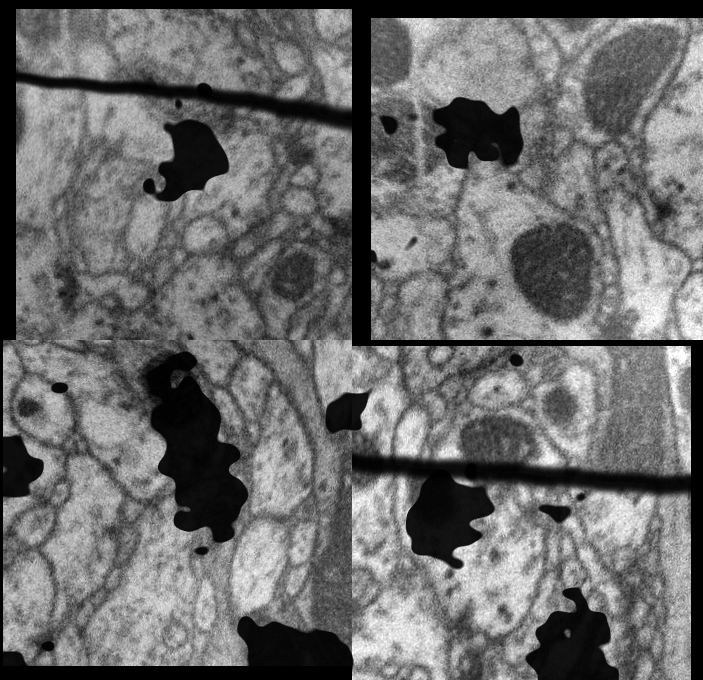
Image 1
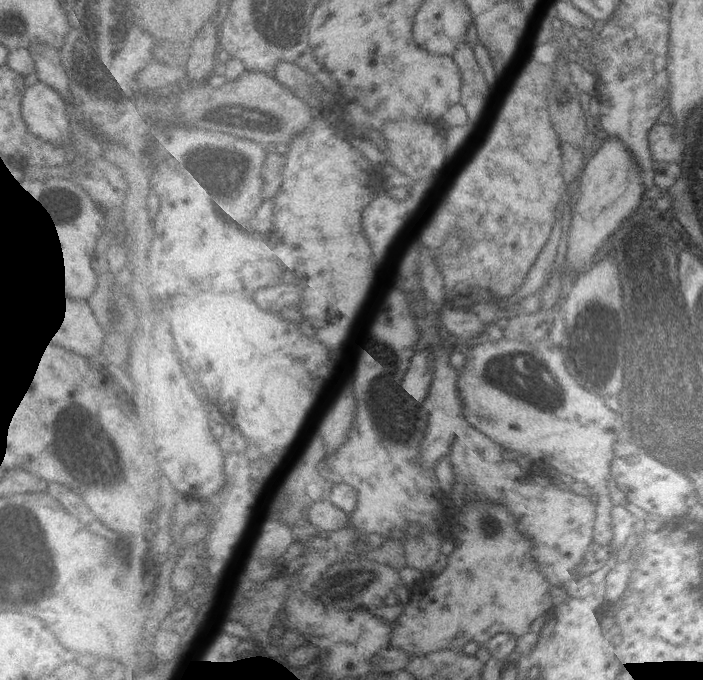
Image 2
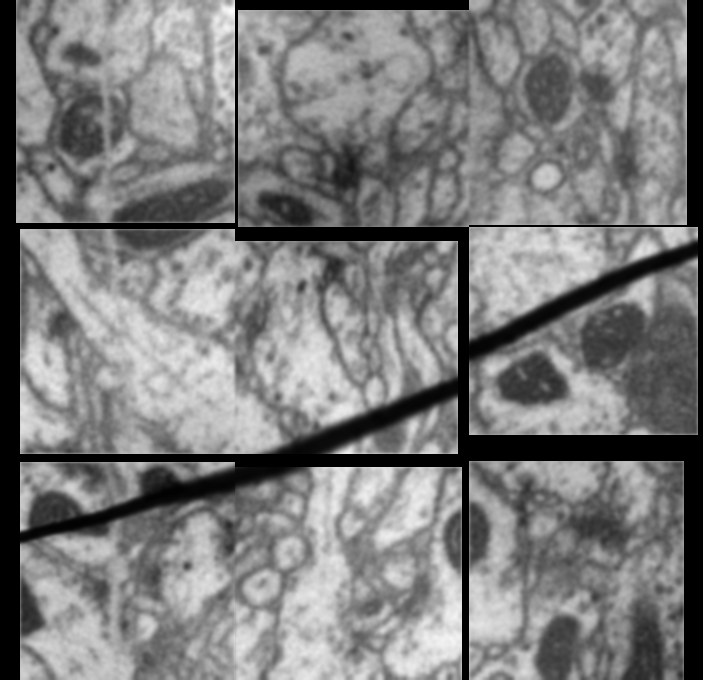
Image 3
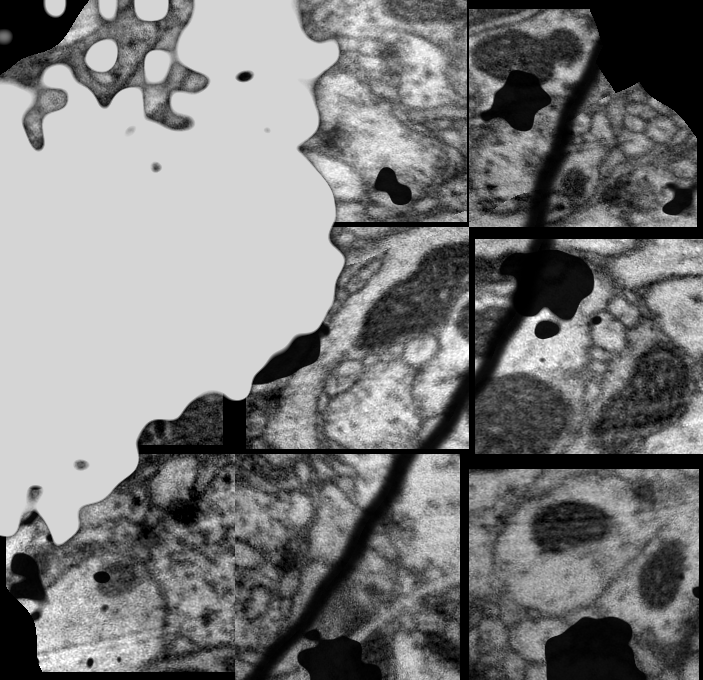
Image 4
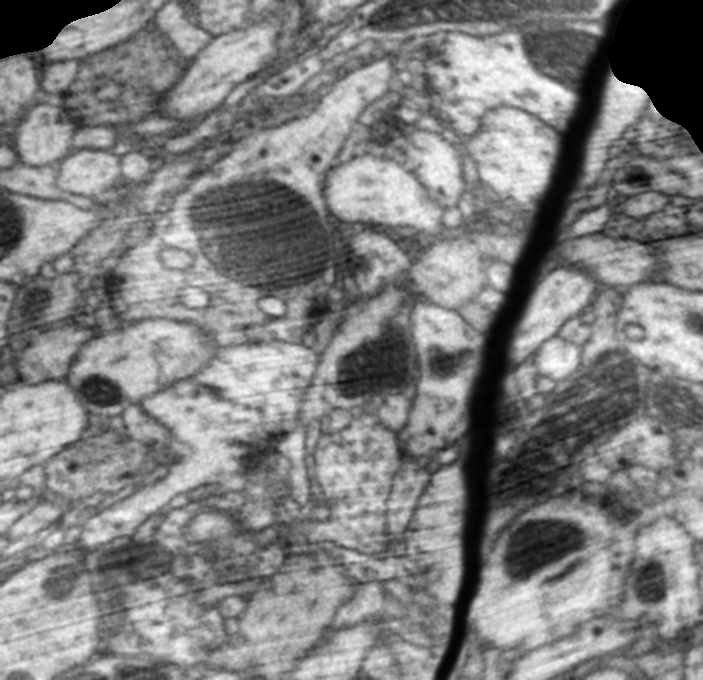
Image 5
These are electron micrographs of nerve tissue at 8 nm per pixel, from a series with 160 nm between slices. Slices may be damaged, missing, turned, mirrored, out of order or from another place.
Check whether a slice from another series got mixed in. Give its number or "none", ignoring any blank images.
none

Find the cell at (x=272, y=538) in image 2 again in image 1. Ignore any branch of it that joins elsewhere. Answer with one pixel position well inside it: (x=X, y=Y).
(x=207, y=236)

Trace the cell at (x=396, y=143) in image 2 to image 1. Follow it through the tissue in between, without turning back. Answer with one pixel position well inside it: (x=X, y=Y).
(x=33, y=530)

